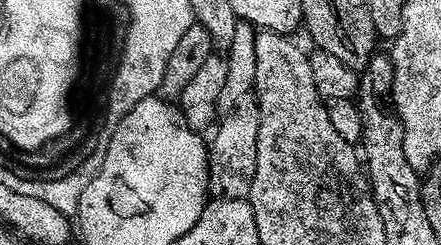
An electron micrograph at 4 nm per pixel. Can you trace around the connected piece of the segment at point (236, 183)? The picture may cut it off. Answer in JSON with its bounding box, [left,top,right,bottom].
[207,98,260,200]

